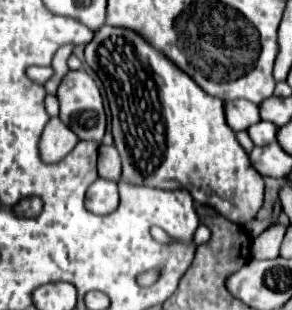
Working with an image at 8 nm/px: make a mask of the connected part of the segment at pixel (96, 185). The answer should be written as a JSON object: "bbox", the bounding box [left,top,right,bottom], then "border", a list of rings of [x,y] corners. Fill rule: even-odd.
{"bbox":[86,178,118,214],"border":[[[96,178],[86,192],[86,208],[94,214],[110,214],[118,208],[118,188],[116,182],[106,178]]]}

